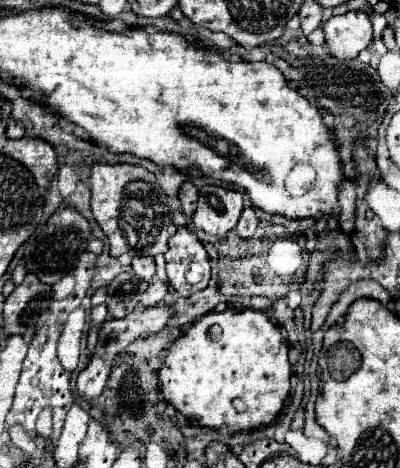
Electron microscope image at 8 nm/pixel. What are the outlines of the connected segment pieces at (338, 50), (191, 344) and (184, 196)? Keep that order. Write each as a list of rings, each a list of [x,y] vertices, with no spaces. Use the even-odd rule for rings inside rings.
[[[364,12],[332,16],[322,26],[328,52],[338,60],[354,60],[372,42],[372,22]]]
[[[234,306],[224,312],[208,312],[204,318],[196,320],[184,336],[172,342],[164,366],[158,370],[160,392],[166,396],[166,402],[182,412],[190,422],[202,422],[206,428],[226,426],[232,432],[252,430],[258,426],[270,424],[282,410],[284,400],[290,394],[290,376],[292,366],[288,360],[288,344],[282,338],[280,328],[268,320],[268,316],[254,308]],[[240,398],[248,404],[246,412],[236,412],[232,402]]]
[[[184,182],[180,186],[180,192],[178,192],[178,198],[182,202],[182,212],[186,216],[192,216],[194,210],[196,210],[196,202],[198,202],[198,188],[190,182]]]

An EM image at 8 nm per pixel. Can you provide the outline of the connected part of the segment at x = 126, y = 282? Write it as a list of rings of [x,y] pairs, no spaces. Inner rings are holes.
[[[134,274],[116,276],[108,286],[106,296],[108,312],[114,318],[124,318],[126,314],[130,314],[138,306],[140,294],[146,290],[146,286],[148,284],[144,280],[138,280]]]

